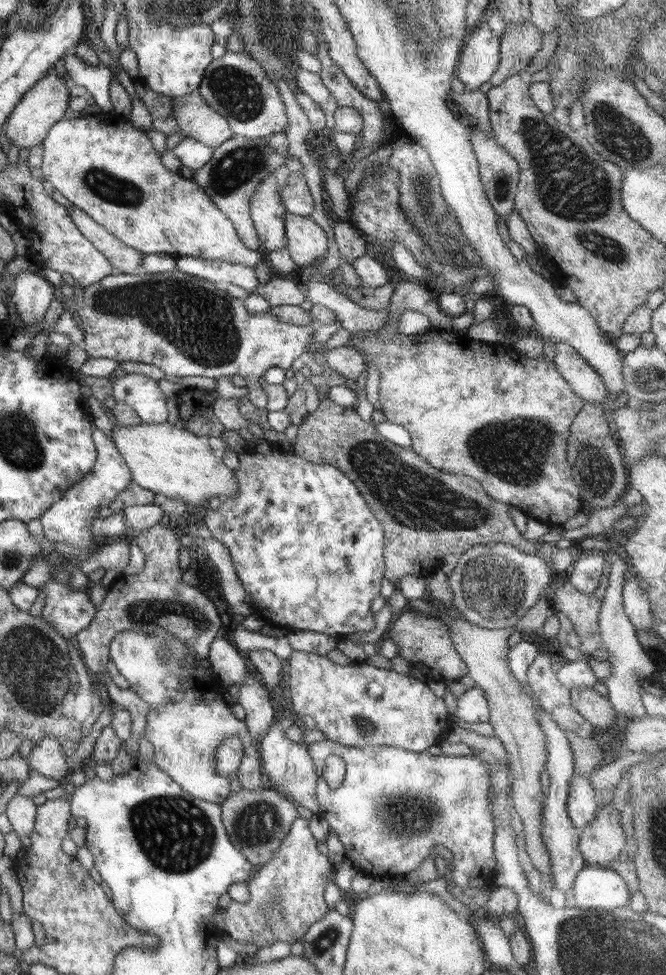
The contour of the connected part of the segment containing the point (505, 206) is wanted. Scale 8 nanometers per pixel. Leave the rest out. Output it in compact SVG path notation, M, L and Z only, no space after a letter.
M474 126L470 140L479 163L479 175L486 196L496 214L506 219L514 209L520 172L518 162L496 143L493 130L483 132Z

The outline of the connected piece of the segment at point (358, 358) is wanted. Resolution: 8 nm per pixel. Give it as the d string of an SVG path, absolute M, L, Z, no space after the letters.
M348 345L324 351L322 356L327 366L346 379L358 380L363 370L367 368L364 356Z

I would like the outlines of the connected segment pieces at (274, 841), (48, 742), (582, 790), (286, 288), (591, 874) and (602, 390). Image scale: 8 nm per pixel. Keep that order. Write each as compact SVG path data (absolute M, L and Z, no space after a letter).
M266 785L253 791L244 788L240 791L235 790L220 805L220 818L230 840L240 849L242 855L257 867L274 858L282 840L288 836L292 823L301 816L294 800Z
M52 735L42 737L33 746L27 763L30 773L38 772L38 775L56 781L62 780L71 770L59 740Z
M575 773L568 798L566 800L566 811L576 828L585 829L598 814L600 804L596 802L596 790L588 777Z
M274 276L265 284L258 284L258 289L254 293L260 293L271 306L298 306L305 302L305 292L303 286L295 284L295 281L286 279L286 276Z
M585 866L574 881L574 896L578 908L610 911L627 920L630 890L612 868Z
M556 342L554 345L556 353L552 362L568 381L571 389L585 401L604 404L604 400L610 396L610 391L598 371L594 371L588 361L569 344Z

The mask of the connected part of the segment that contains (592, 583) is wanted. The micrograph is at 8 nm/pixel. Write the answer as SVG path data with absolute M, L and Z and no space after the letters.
M583 551L570 570L564 576L572 586L581 593L590 595L598 588L598 584L605 580L608 571L607 554L602 551Z

